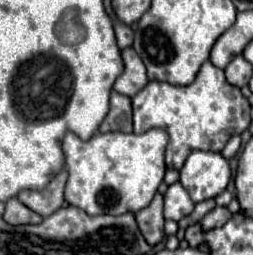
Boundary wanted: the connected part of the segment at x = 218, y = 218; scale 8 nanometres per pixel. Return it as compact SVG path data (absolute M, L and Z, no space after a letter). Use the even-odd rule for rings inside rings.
M216 206L214 210L210 210L204 218L202 218L202 228L204 230L210 230L210 228L218 228L218 226L222 226L228 218L230 218L232 214L230 214L230 210L228 208L224 208L224 206Z

